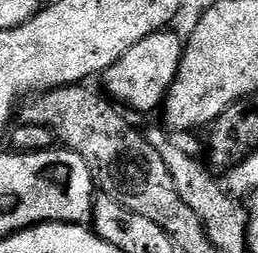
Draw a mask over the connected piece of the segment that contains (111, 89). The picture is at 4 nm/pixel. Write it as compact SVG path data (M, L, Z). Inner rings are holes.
M170 32L154 33L145 36L137 44L133 44L117 64L113 64L102 75L101 81L107 85L106 93L116 103L128 102L135 110L147 114L150 110L158 111L162 107L169 88L175 83L179 65L183 59L185 45L182 37L178 38Z

